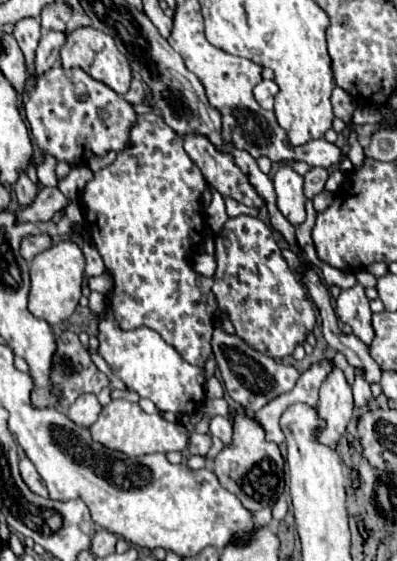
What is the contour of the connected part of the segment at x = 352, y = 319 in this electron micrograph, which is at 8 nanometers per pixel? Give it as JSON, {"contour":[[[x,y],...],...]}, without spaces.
{"contour":[[[359,271],[355,277],[357,277],[357,285],[353,289],[341,291],[337,299],[337,317],[343,323],[351,325],[353,335],[369,347],[375,331],[371,323],[373,313],[369,309],[369,299],[365,297],[365,289],[375,287],[377,279],[369,271]]]}

